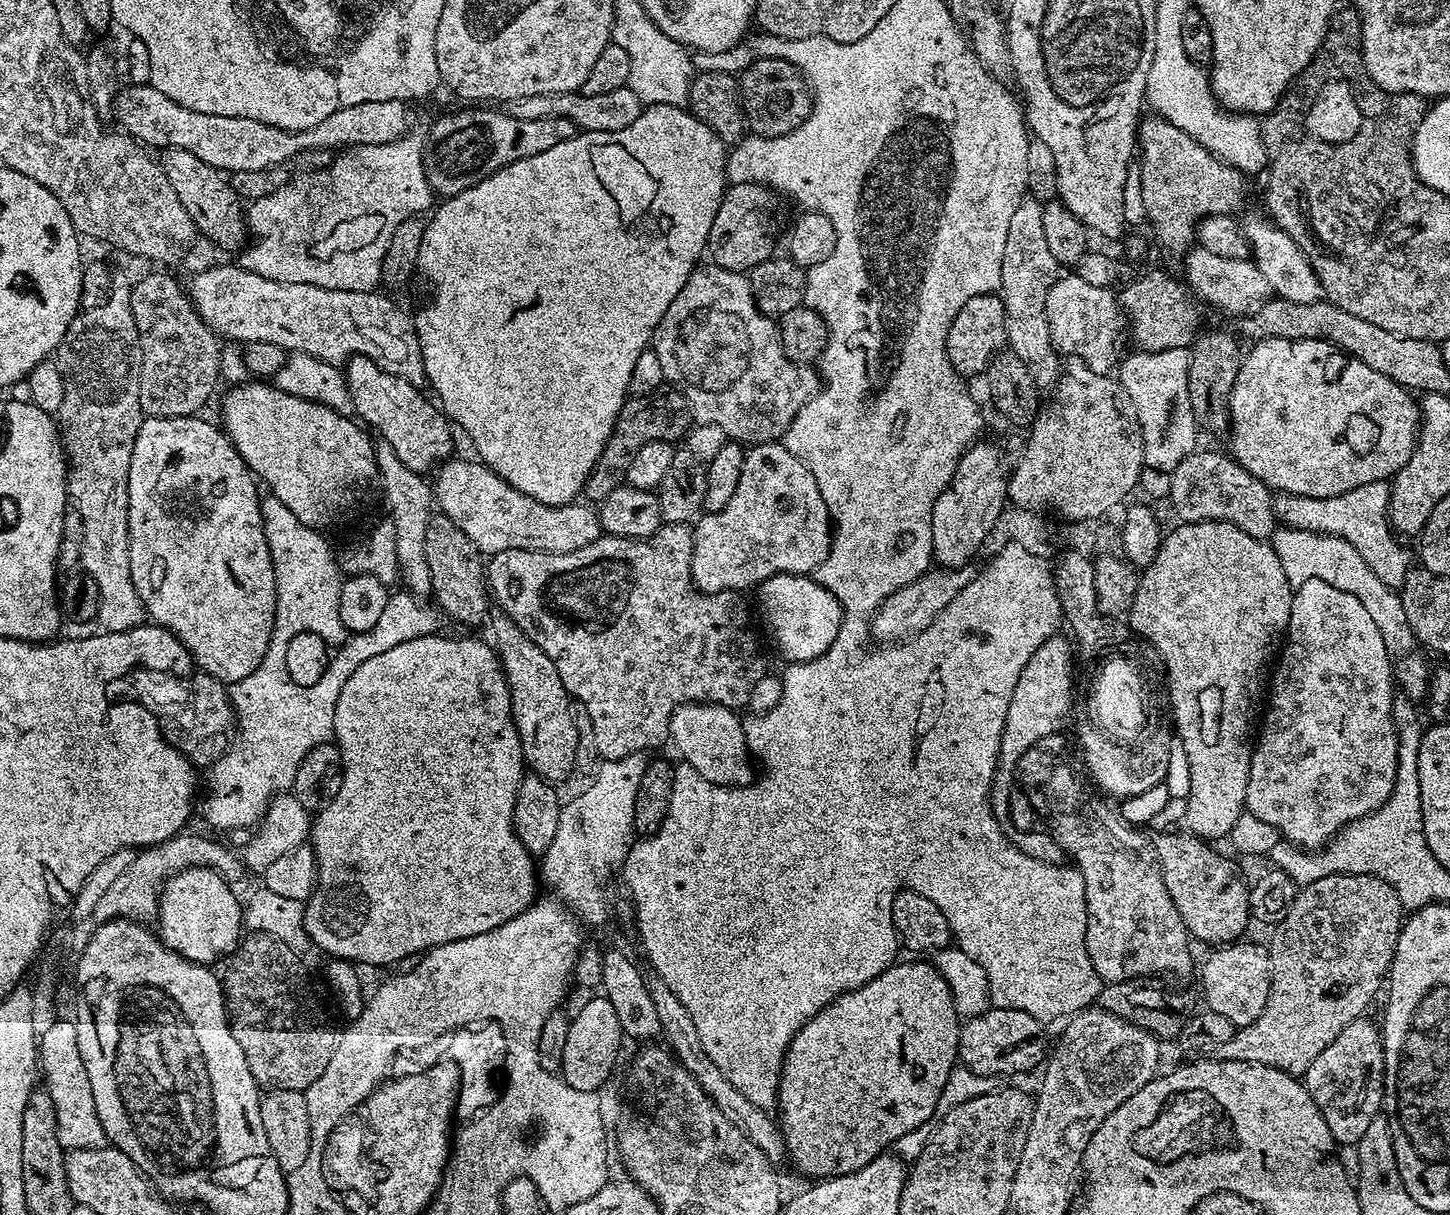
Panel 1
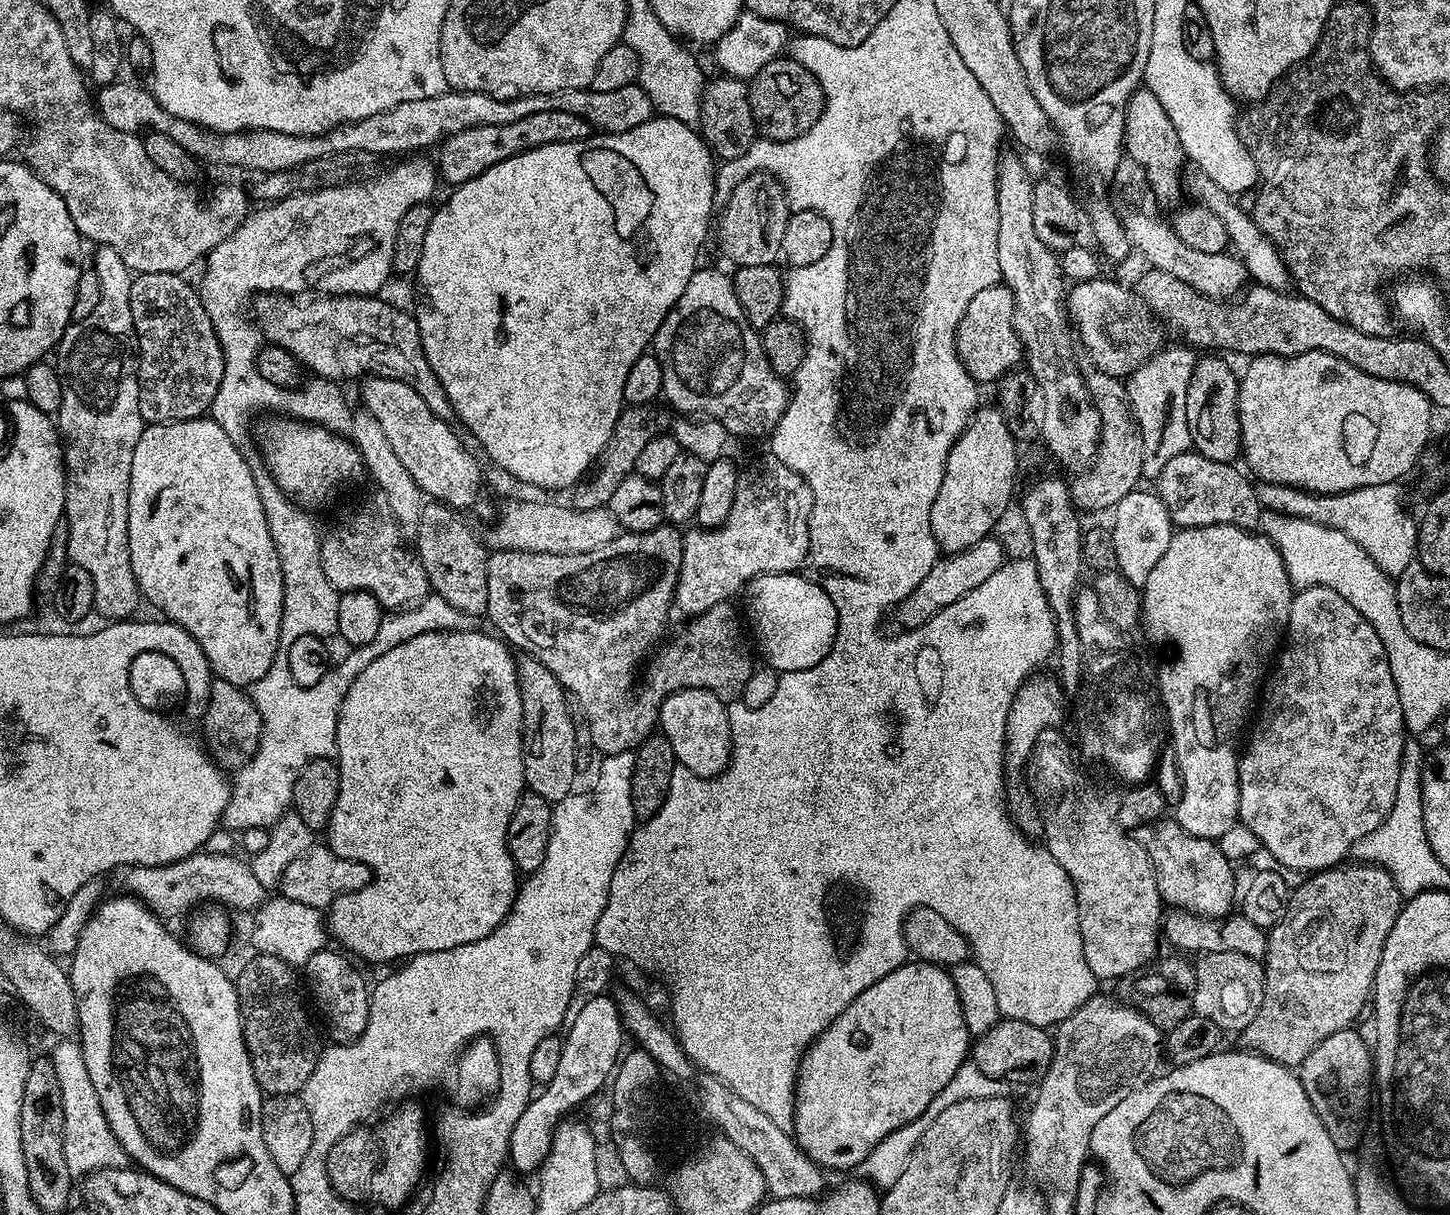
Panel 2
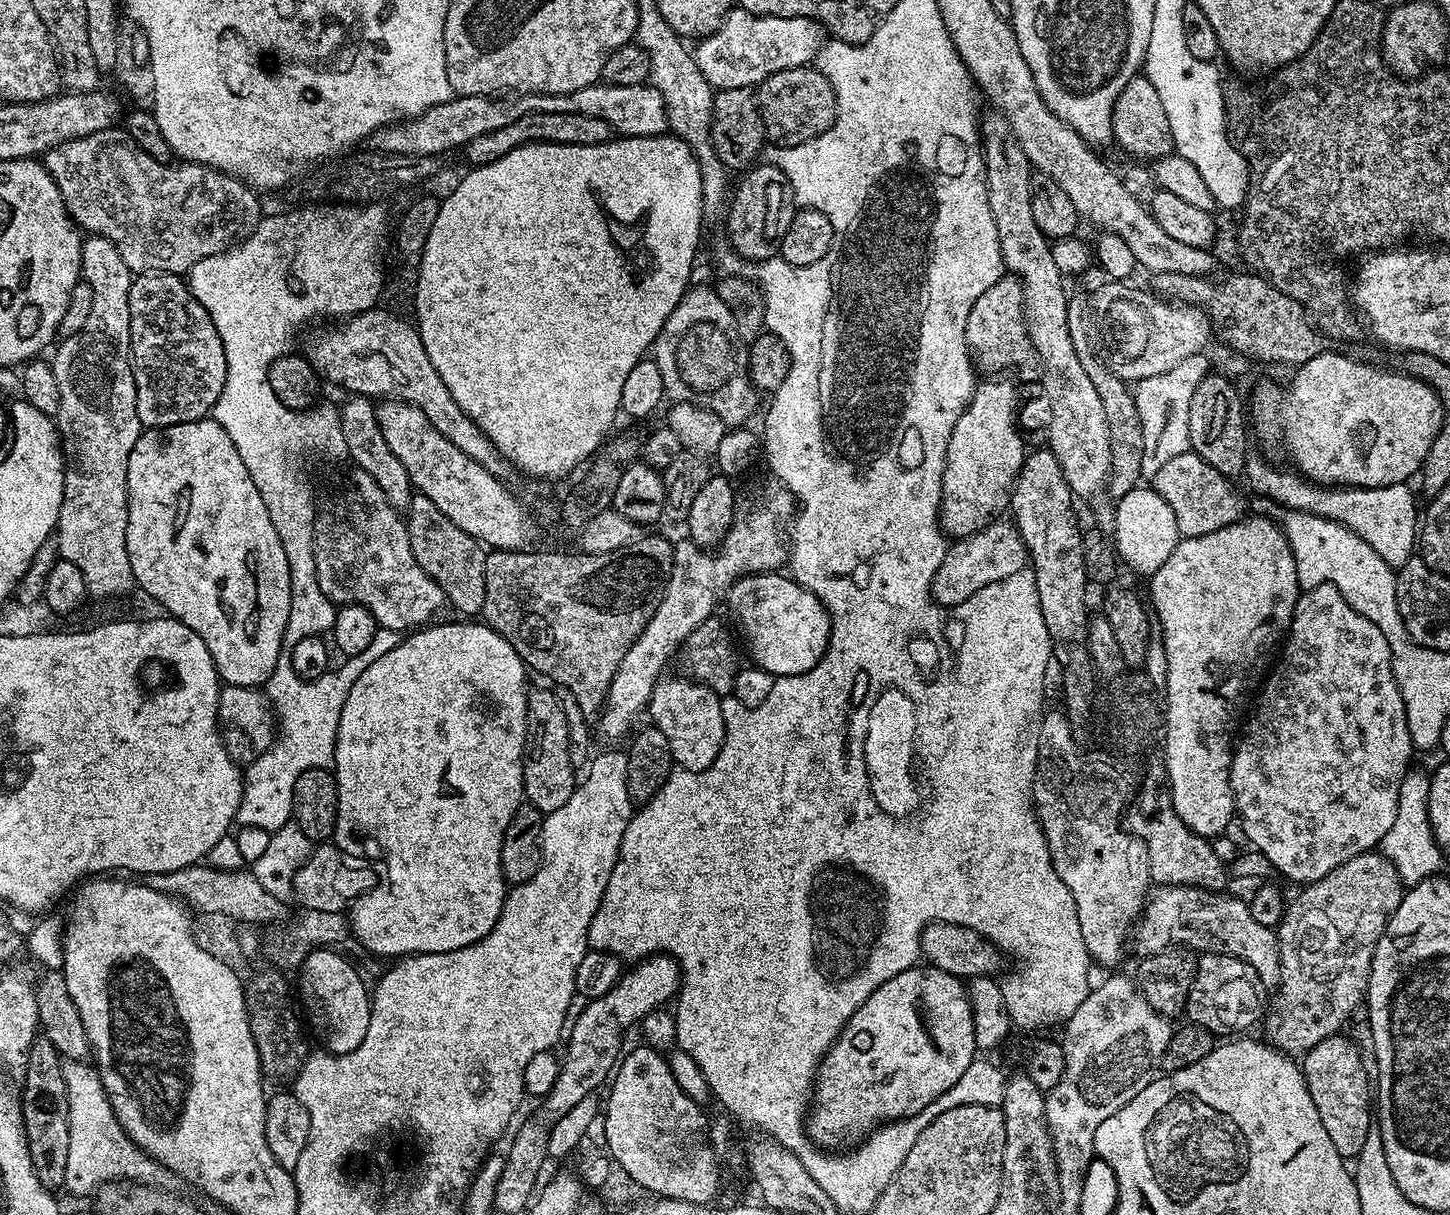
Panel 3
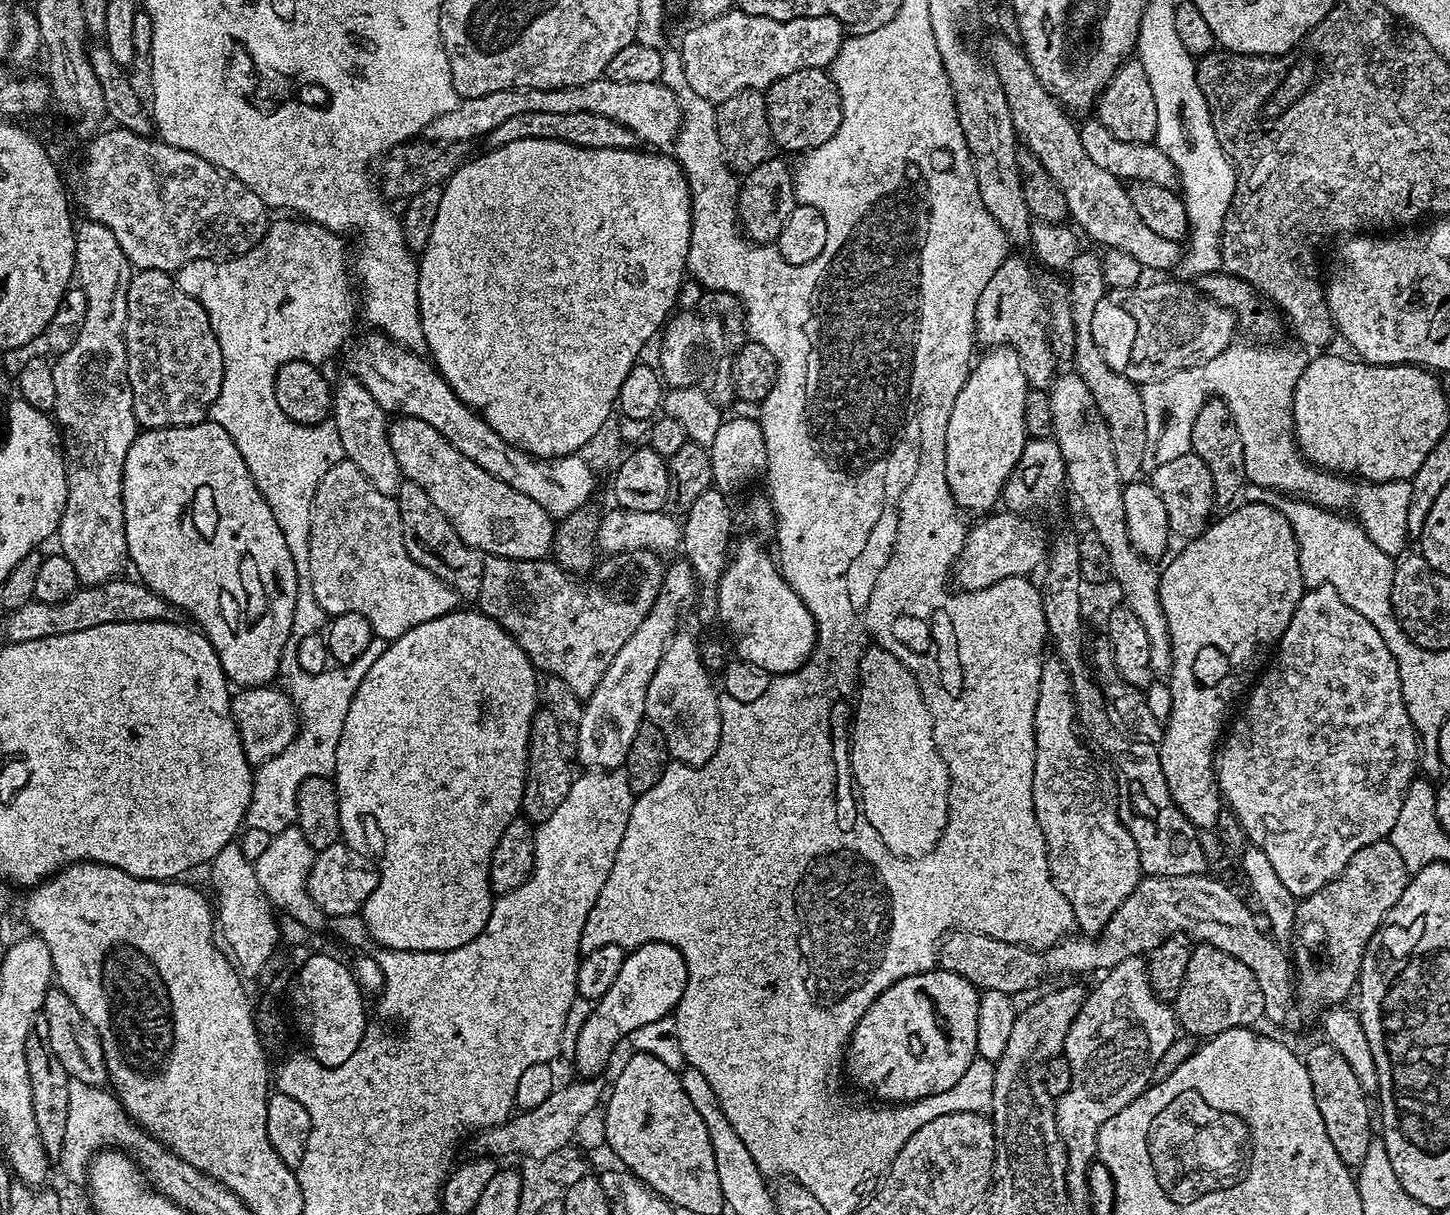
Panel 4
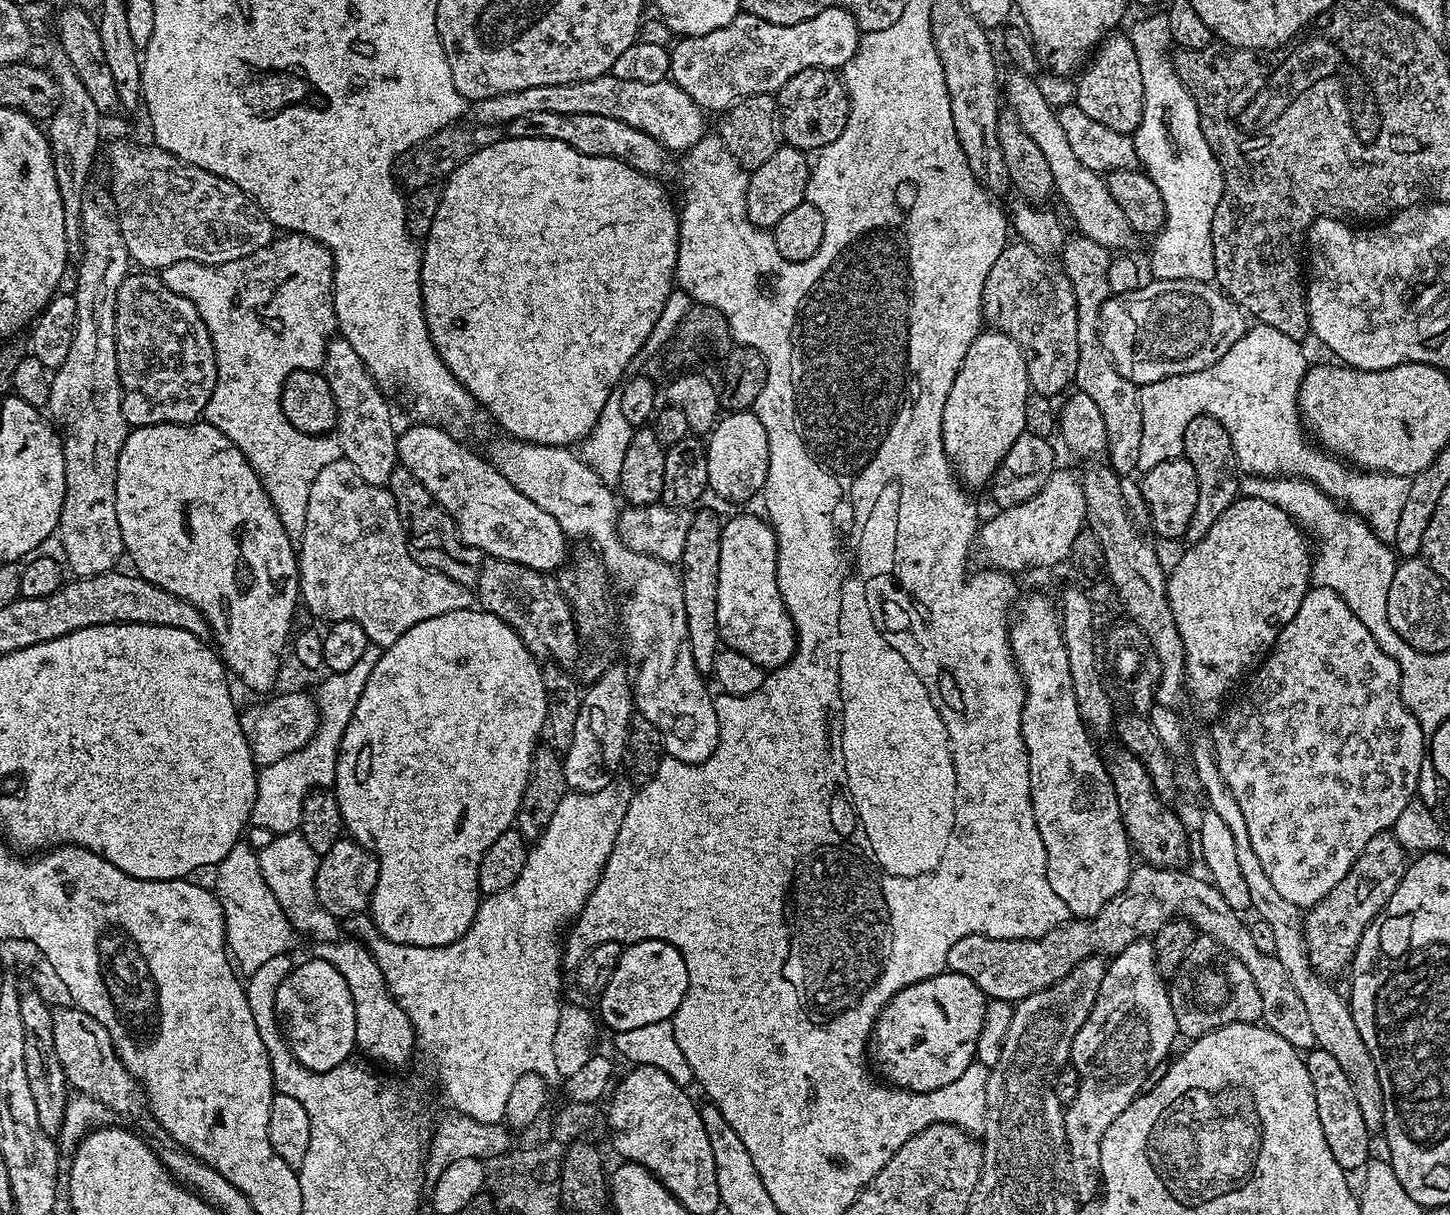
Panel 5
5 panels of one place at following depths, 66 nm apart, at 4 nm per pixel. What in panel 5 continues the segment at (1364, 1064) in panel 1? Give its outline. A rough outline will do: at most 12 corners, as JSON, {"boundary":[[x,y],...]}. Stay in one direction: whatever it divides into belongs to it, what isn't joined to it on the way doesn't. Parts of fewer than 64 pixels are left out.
{"boundary":[[1321,1048],[1307,1053],[1334,1162],[1367,1165],[1373,1137],[1350,1078]]}

